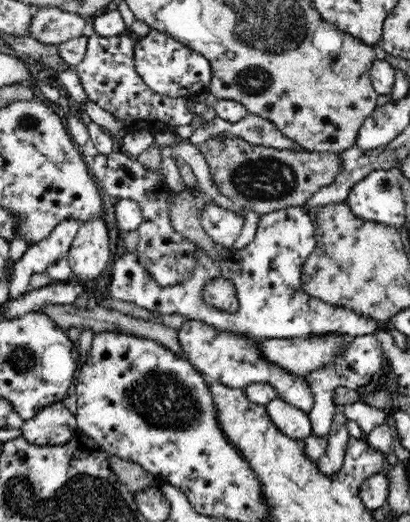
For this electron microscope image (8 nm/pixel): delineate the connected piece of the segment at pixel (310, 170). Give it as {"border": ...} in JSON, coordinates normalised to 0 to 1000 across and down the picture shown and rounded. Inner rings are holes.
{"border":[[[520,261],[515,268],[480,278],[500,303],[522,356],[544,375],[573,383],[598,402],[615,402],[637,412],[678,404],[712,395],[737,395],[749,381],[768,375],[771,368],[800,354],[822,337],[834,320],[829,291],[754,291],[710,289],[710,285],[671,285],[651,280],[620,278],[578,264]]]}

